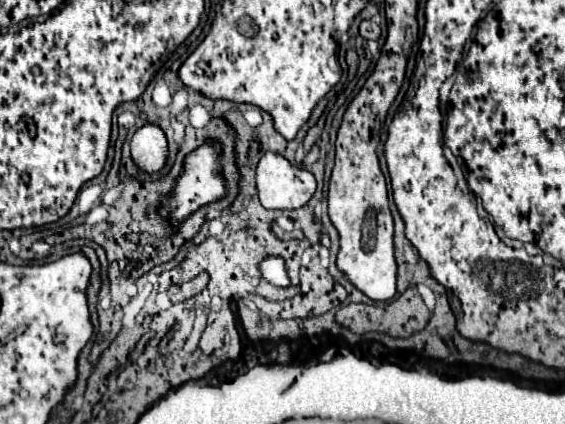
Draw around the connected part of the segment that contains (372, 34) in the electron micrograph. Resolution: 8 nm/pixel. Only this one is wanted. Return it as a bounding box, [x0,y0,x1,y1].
[359,21,381,39]

